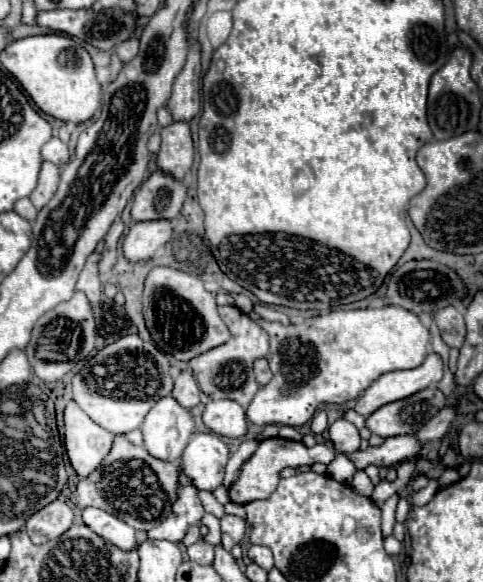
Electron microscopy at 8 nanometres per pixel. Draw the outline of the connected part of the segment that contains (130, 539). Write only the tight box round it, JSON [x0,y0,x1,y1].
[81,508,137,550]

